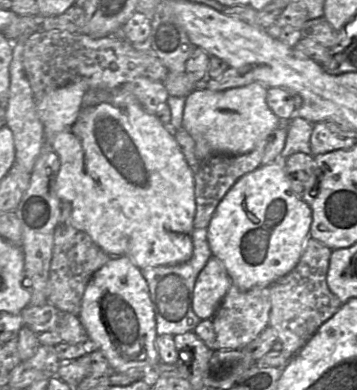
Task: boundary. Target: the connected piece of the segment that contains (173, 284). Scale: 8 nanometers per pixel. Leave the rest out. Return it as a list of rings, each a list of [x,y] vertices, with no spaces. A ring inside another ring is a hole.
[[[207,228],[194,229],[192,234],[193,253],[191,258],[181,264],[171,266],[156,266],[140,269],[145,278],[150,299],[153,305],[157,335],[178,335],[194,331],[201,319],[193,310],[193,291],[199,273],[203,270],[210,257]]]

